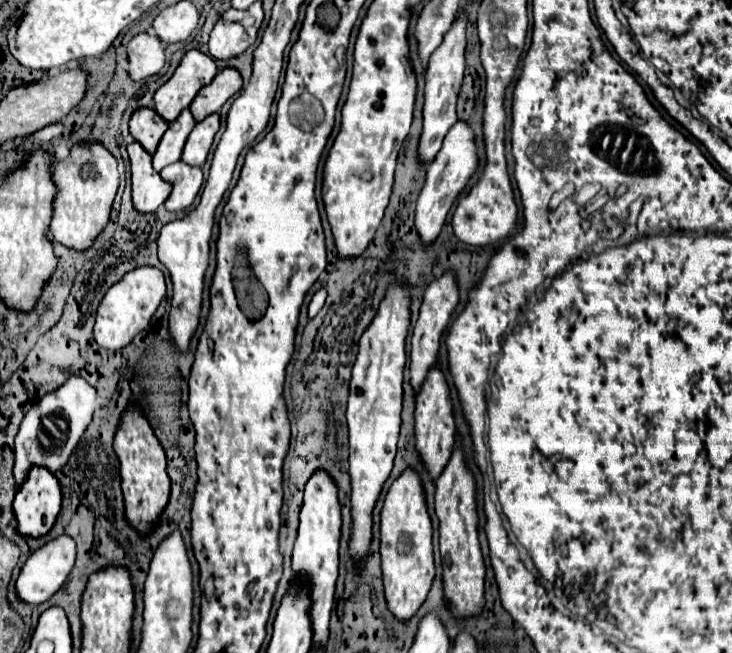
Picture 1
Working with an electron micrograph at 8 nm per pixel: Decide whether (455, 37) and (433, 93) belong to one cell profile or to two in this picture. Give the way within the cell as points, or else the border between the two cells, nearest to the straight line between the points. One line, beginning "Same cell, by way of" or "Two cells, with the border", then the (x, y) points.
Same cell, by way of (445, 55)

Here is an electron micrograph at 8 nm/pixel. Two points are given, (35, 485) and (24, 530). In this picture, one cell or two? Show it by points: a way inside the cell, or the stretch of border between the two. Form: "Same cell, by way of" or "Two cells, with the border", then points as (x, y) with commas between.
Same cell, by way of (27, 508)

